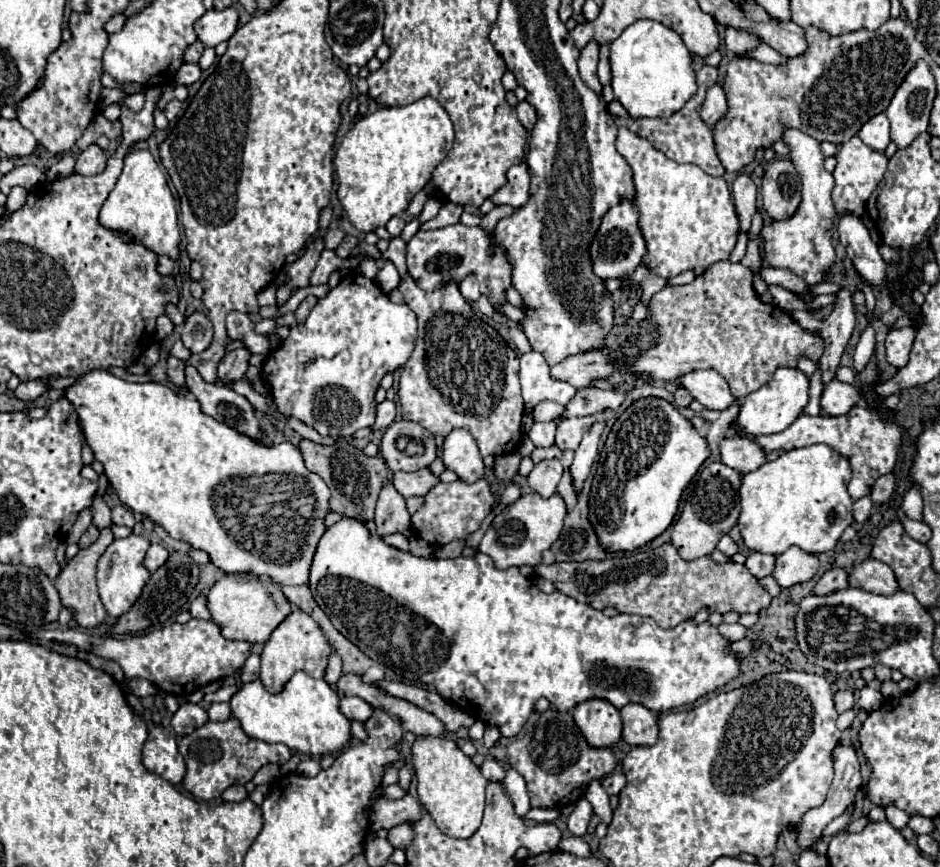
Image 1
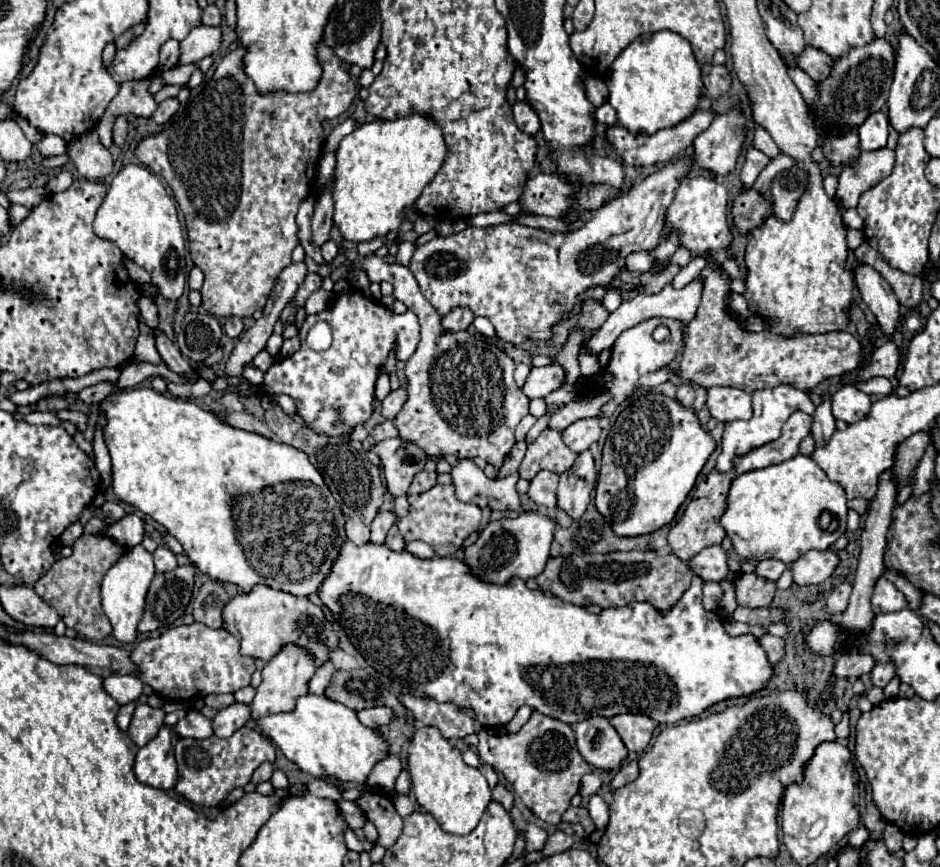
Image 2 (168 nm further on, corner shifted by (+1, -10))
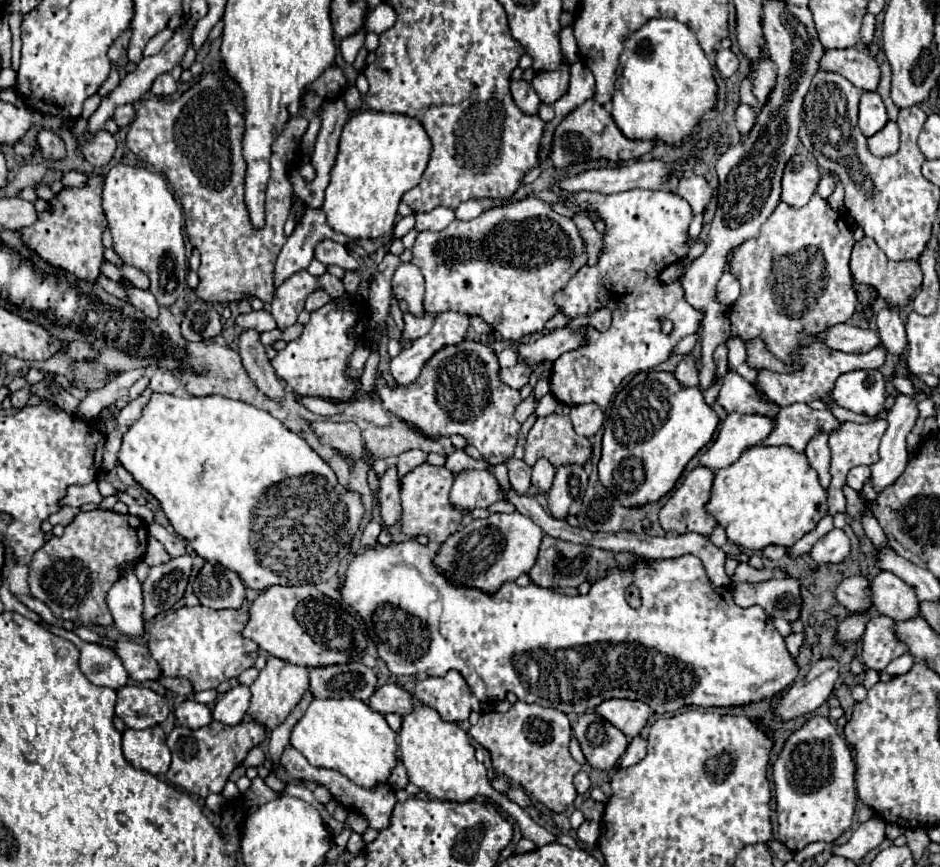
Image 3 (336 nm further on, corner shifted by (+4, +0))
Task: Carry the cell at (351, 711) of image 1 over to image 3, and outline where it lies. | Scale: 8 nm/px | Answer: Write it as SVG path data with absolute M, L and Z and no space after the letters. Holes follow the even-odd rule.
M384 684L374 692L368 706L380 714L396 712L400 716L406 716L414 710L414 698L398 684Z

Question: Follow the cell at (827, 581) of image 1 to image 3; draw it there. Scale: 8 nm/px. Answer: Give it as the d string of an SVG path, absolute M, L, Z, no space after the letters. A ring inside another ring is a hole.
M852 576L844 580L836 590L836 598L850 612L868 612L872 608L870 580L866 576Z

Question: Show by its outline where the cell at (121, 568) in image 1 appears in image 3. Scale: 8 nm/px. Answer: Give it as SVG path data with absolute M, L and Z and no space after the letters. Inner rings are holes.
M136 562L128 564L118 582L110 588L106 602L114 616L114 626L120 634L128 638L140 638L144 634L142 620L142 586L134 574Z

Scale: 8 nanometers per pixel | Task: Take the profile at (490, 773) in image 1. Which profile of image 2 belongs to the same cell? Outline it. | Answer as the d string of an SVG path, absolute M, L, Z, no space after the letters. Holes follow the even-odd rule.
M497 784L493 788L493 800L497 800L499 804L503 804L505 810L511 810L511 806L513 806L513 796L511 796L511 792L503 784Z

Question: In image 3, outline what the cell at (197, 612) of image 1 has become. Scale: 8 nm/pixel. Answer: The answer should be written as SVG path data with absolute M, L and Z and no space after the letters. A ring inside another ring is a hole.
M206 562L196 576L194 594L208 608L240 608L246 600L246 586L236 572L218 562Z

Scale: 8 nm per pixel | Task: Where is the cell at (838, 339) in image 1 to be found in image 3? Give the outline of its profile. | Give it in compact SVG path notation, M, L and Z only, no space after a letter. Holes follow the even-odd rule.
M818 434L810 440L810 444L804 450L804 456L808 458L808 464L818 472L818 480L824 488L830 486L830 450L828 450L828 436Z

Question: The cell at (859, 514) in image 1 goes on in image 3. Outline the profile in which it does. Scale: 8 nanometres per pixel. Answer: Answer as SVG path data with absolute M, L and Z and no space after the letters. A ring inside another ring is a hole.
M854 466L854 468L850 470L850 476L846 476L846 482L848 482L856 492L860 492L868 476L870 476L870 468L868 468L868 466Z

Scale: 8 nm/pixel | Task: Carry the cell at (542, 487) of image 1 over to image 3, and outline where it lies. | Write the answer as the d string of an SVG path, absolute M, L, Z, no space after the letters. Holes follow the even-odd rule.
M540 458L532 468L532 486L538 488L540 492L548 492L554 482L554 474L556 468L546 458Z

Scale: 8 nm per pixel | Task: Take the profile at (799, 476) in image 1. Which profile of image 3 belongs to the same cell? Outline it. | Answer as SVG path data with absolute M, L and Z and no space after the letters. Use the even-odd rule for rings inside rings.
M750 446L742 456L728 468L714 472L710 500L706 502L706 510L718 520L718 524L726 530L728 540L748 550L764 550L770 544L794 546L806 532L810 532L818 520L826 514L828 490L824 490L818 482L818 474L810 468L804 454L794 452L790 446Z

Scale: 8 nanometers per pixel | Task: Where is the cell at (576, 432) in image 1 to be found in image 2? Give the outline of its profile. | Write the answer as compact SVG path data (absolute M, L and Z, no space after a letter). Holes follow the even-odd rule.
M583 418L573 422L565 432L563 432L563 442L573 450L575 454L587 450L593 442L599 440L601 428L599 428L599 418Z

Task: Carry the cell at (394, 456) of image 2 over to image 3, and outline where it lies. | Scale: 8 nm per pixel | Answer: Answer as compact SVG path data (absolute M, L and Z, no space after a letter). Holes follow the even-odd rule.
M396 466L388 468L386 474L380 478L380 512L382 522L386 526L394 526L402 516L402 504L400 504L400 488L398 488L398 474Z

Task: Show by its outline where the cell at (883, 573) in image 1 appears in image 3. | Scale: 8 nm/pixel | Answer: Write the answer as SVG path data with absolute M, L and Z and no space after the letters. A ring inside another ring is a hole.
M880 572L872 580L872 600L880 614L894 620L910 620L918 616L920 602L914 588L910 588L892 572Z

